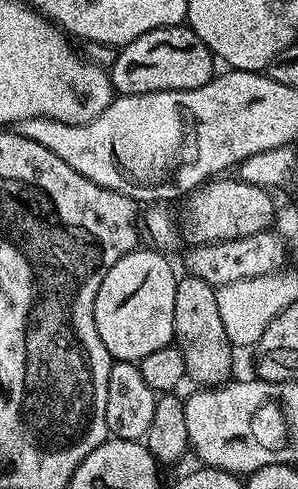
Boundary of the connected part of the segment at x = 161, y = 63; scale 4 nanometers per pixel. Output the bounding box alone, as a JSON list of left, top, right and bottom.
[109,26,217,96]

